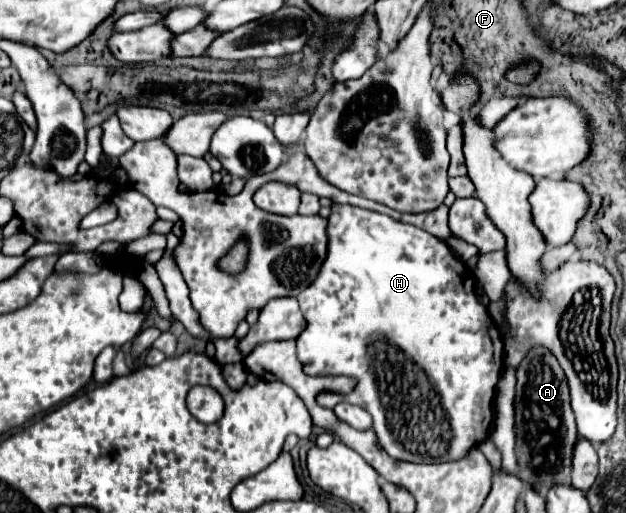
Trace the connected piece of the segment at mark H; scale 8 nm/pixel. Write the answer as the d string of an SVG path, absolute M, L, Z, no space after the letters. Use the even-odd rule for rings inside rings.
M332 205L332 215L328 217L328 235L330 235L330 247L328 257L314 279L314 283L304 289L298 295L300 309L306 319L306 329L296 339L298 343L298 361L304 367L306 375L352 375L358 377L358 387L350 395L336 395L336 393L320 393L318 405L332 409L336 403L350 403L366 409L374 419L374 431L378 437L380 447L398 461L414 461L414 463L446 463L446 461L458 461L470 453L470 449L480 447L490 437L490 425L492 425L492 401L494 401L494 389L500 379L500 371L504 365L504 341L500 329L490 319L486 307L482 307L474 295L474 277L472 271L468 273L466 265L462 265L452 253L446 243L440 239L434 239L434 235L426 235L426 231L418 227L410 227L404 223L398 223L382 213L372 213L360 207L350 205Z

